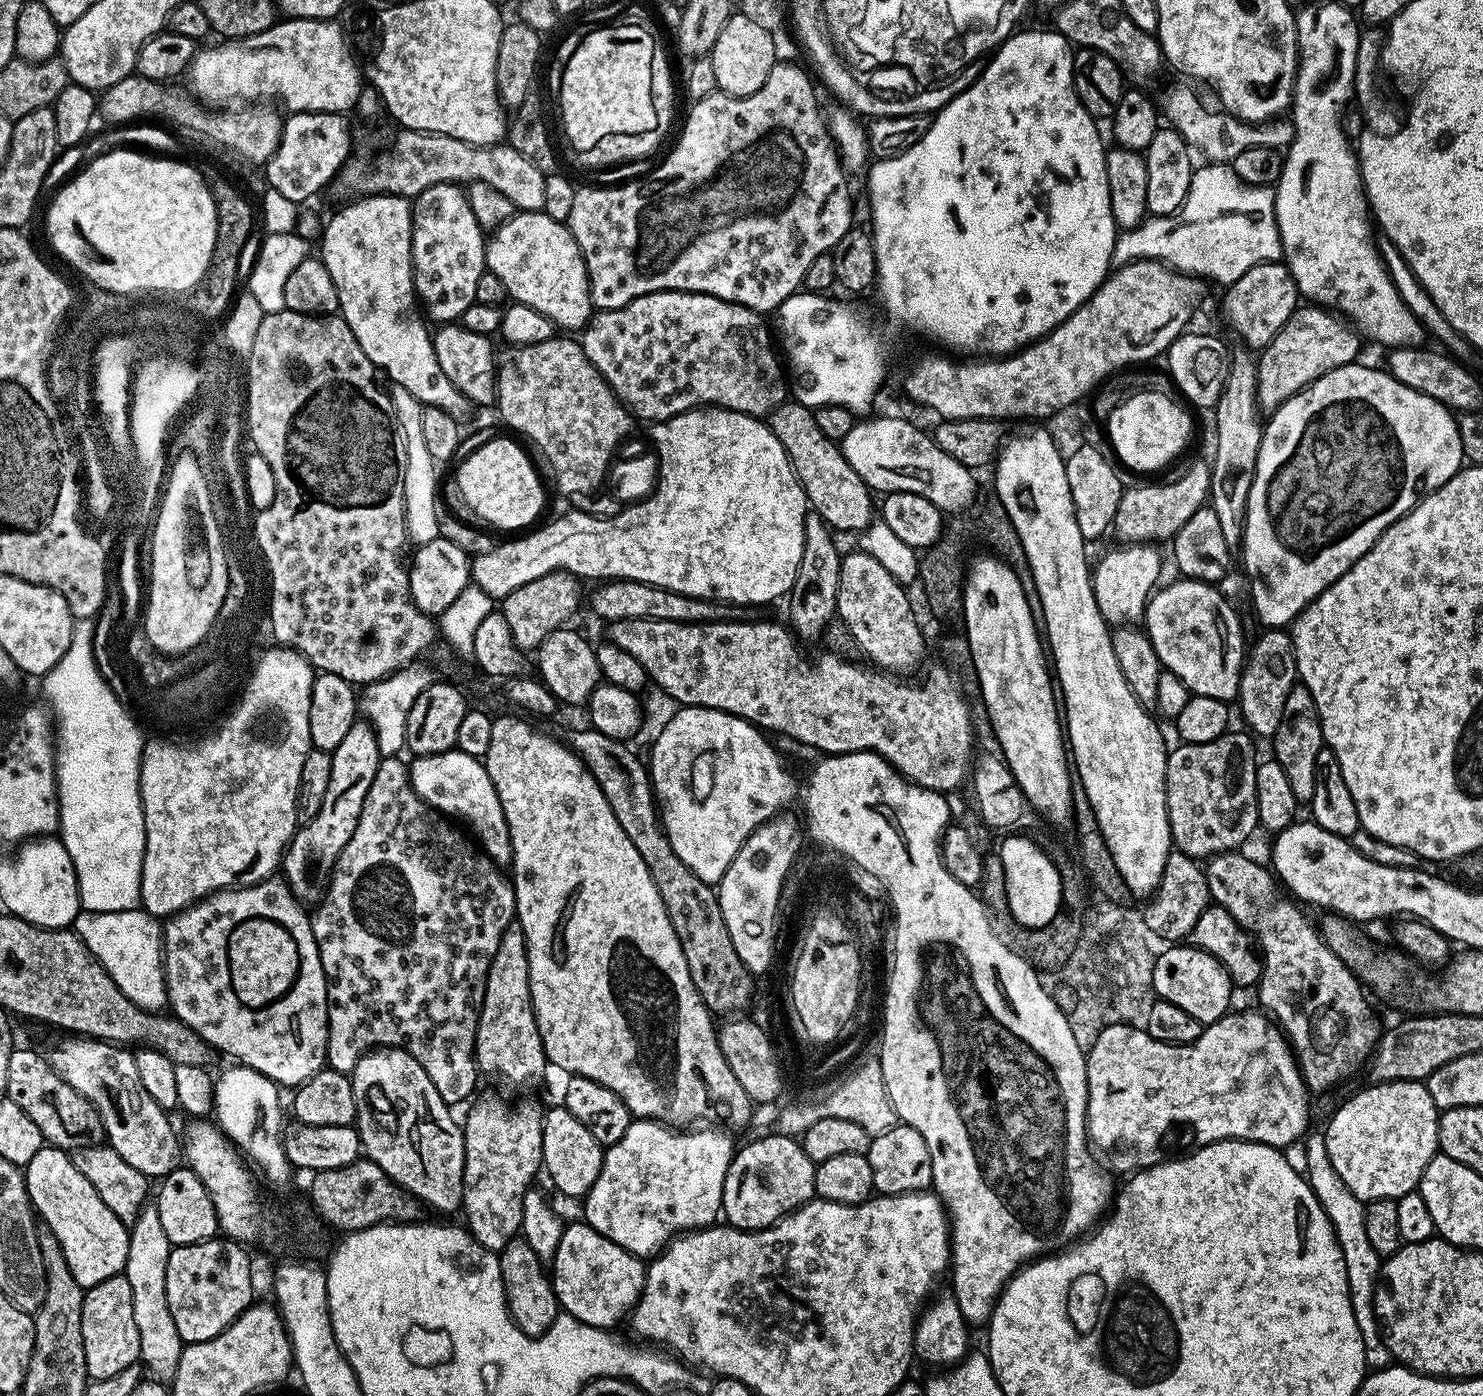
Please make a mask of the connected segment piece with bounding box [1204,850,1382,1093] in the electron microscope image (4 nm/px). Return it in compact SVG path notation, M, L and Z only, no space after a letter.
M1240 850L1221 852L1207 861L1204 876L1208 880L1209 897L1228 911L1245 932L1254 937L1262 961L1258 981L1259 1007L1279 1025L1289 1045L1294 1046L1300 1076L1305 1084L1313 1093L1324 1092L1327 1088L1342 1083L1347 1076L1354 1075L1363 1064L1365 1067L1366 1061L1376 1051L1376 1041L1382 1035L1382 1027L1380 1028L1367 998L1364 997L1365 989L1356 973L1344 965L1342 958L1338 958L1334 950L1330 950L1317 925L1311 924L1304 917L1305 909L1281 891L1273 873L1265 865L1264 869L1258 861L1251 860L1244 854Z

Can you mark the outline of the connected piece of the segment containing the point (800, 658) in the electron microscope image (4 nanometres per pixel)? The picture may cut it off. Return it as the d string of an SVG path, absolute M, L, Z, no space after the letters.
M735 618L723 622L709 623L684 623L682 621L658 621L658 620L624 620L614 621L608 629L607 639L613 644L622 646L622 650L627 650L631 656L638 658L642 666L648 672L649 681L653 685L657 684L666 695L680 706L691 706L694 708L717 708L723 712L729 712L735 716L740 716L744 720L756 725L761 730L772 732L784 732L787 739L796 741L797 745L809 744L812 748L817 748L820 754L839 754L842 752L877 752L887 764L892 765L905 780L911 780L913 784L929 788L935 792L952 794L952 791L960 783L967 781L970 776L970 769L974 763L974 753L972 754L972 744L974 745L974 733L972 731L972 713L968 707L967 700L964 699L951 671L947 667L932 668L917 684L911 684L908 678L901 678L896 674L885 674L875 667L867 666L863 668L860 664L851 664L848 660L843 660L840 656L828 652L825 656L820 656L816 664L811 664L806 657L800 653L801 645L797 637L793 635L787 627L780 624L771 624L768 620L756 620L751 624L748 620Z

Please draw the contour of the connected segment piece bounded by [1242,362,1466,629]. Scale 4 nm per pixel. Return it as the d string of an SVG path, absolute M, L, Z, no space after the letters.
M1353 362L1330 370L1325 376L1318 378L1307 388L1290 397L1285 404L1267 417L1263 425L1264 437L1258 450L1256 473L1250 486L1250 496L1244 514L1242 553L1244 552L1244 572L1248 575L1248 592L1252 595L1252 608L1256 611L1257 618L1264 623L1265 629L1284 628L1291 625L1297 614L1309 602L1318 598L1318 594L1327 590L1335 580L1342 578L1342 574L1346 574L1346 570L1350 570L1350 566L1354 566L1358 558L1362 558L1372 549L1376 539L1391 524L1405 516L1429 492L1436 492L1441 488L1455 472L1460 471L1465 463L1460 426L1453 409L1447 408L1442 402L1418 390L1412 390L1410 386L1404 386L1387 370L1380 369L1379 372L1376 368L1367 368L1360 363Z

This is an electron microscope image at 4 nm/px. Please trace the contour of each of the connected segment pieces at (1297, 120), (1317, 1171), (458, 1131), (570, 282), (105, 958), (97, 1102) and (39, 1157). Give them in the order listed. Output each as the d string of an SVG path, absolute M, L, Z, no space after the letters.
M1308 4L1296 12L1298 63L1296 87L1292 89L1290 105L1290 119L1296 127L1296 137L1286 149L1280 178L1274 185L1281 250L1296 283L1297 293L1308 299L1305 301L1343 314L1367 339L1369 336L1380 344L1388 344L1389 349L1415 348L1425 343L1426 333L1418 318L1410 314L1384 265L1384 259L1380 257L1377 237L1372 237L1374 224L1370 219L1368 198L1364 194L1364 179L1360 177L1358 152L1353 141L1351 144L1344 133L1344 111L1348 103L1353 103L1354 89L1358 84L1356 66L1361 59L1361 33L1357 13L1353 9L1351 12L1344 4Z
M1309 1135L1303 1141L1303 1144L1305 1143L1304 1164L1308 1167L1306 1179L1334 1230L1342 1262L1345 1263L1350 1306L1354 1310L1354 1318L1358 1322L1358 1334L1362 1336L1364 1362L1372 1370L1386 1368L1393 1363L1393 1358L1388 1347L1384 1345L1383 1336L1380 1335L1380 1326L1376 1323L1376 1311L1372 1305L1382 1258L1374 1250L1374 1246L1370 1246L1370 1238L1366 1234L1364 1214L1366 1204L1365 1201L1359 1200L1354 1194L1350 1194L1346 1182L1342 1182L1342 1178L1338 1178L1338 1170L1334 1170L1334 1166L1330 1163L1330 1156L1326 1154L1326 1142L1323 1135L1311 1136Z
M379 1047L371 1049L356 1065L350 1079L356 1099L354 1127L360 1134L363 1155L374 1161L393 1184L415 1196L421 1205L429 1204L436 1212L459 1213L464 1202L464 1130L452 1117L453 1109L434 1090L430 1074L403 1048Z
M542 210L517 211L491 233L484 249L484 262L487 271L502 278L515 303L534 306L561 329L580 330L592 319L594 305L588 285L588 266L565 221L550 218Z
M140 908L125 912L85 912L76 916L74 931L90 955L108 971L110 978L145 1012L168 1008L168 987L164 981L164 937L162 924Z
M64 1039L68 1040L58 1041L46 1052L47 1062L98 1110L104 1123L108 1147L118 1150L118 1154L122 1154L122 1158L126 1158L134 1170L146 1177L169 1176L181 1159L182 1144L178 1132L172 1129L168 1121L169 1113L160 1108L150 1094L146 1094L146 1086L142 1086L142 1078L138 1078L135 1055L127 1047L117 1046L107 1040Z
M42 1147L30 1158L23 1173L35 1215L52 1231L54 1238L58 1238L74 1282L87 1290L98 1286L98 1282L106 1282L106 1278L121 1275L128 1257L129 1225L114 1218L114 1210L98 1198L98 1190L94 1190L82 1170L74 1166L71 1155L63 1148Z

